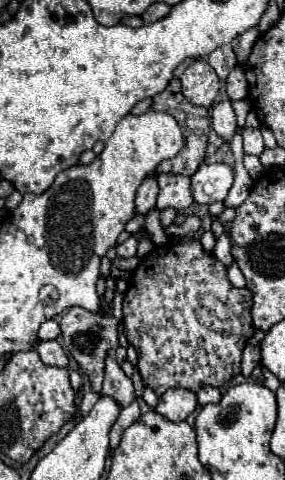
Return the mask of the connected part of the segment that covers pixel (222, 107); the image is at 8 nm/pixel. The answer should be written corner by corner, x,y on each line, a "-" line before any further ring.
221,101
211,109
211,125
215,129
215,133
223,139
229,141
235,131
237,131
237,123
235,123
235,113
231,107
231,101

